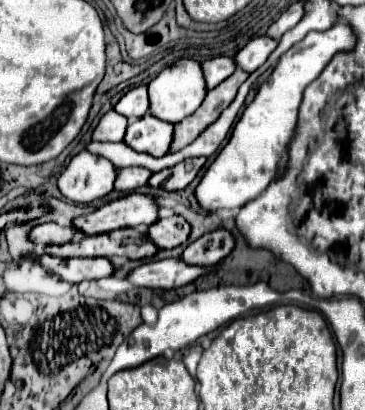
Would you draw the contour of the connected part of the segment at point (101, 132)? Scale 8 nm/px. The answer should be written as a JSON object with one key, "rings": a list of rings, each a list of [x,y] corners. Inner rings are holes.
{"rings":[[[114,109],[102,115],[98,127],[94,129],[92,139],[94,141],[122,141],[128,127],[128,119],[124,115],[118,115]]]}

